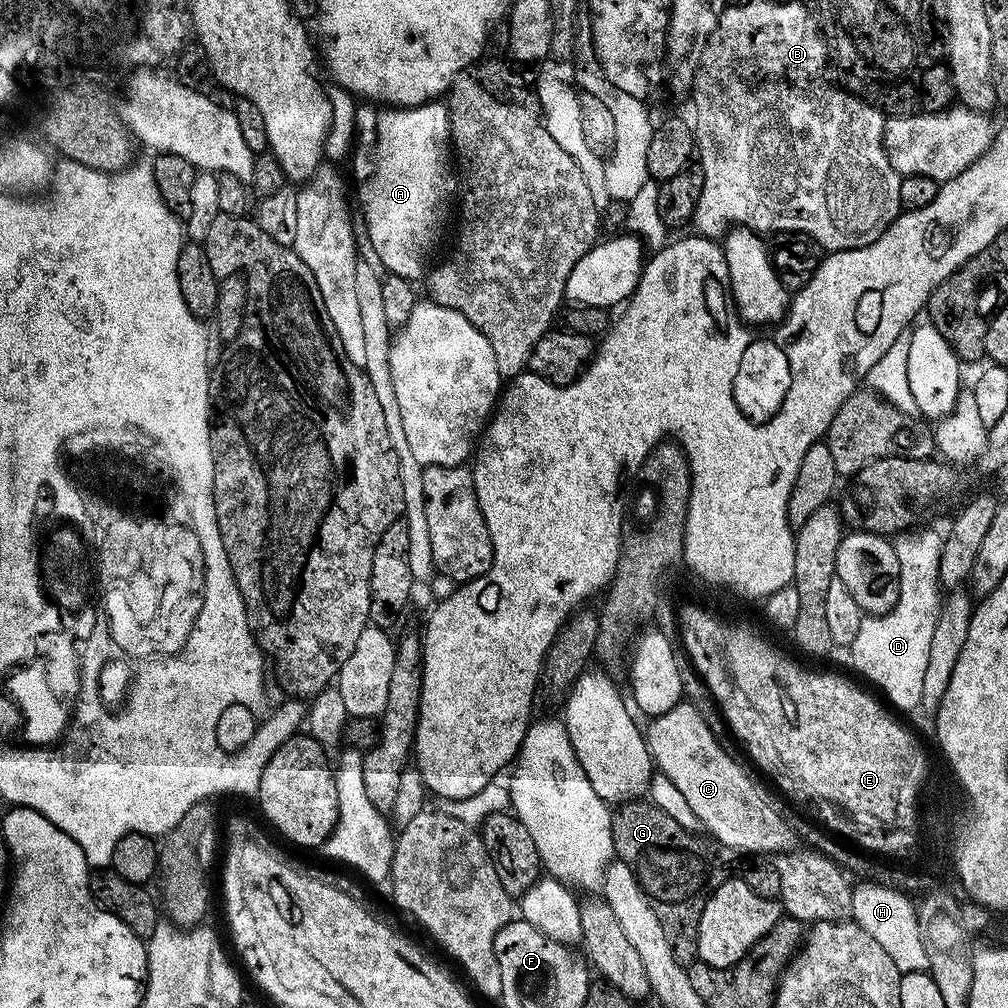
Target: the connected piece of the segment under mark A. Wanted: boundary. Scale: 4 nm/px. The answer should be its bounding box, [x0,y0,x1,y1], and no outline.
[352,102,449,282]

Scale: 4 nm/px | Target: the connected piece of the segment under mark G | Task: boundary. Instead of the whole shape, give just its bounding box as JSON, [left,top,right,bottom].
[612,802,730,966]

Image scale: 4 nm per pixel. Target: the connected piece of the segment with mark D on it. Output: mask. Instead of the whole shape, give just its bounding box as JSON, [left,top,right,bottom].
[850,530,943,710]

